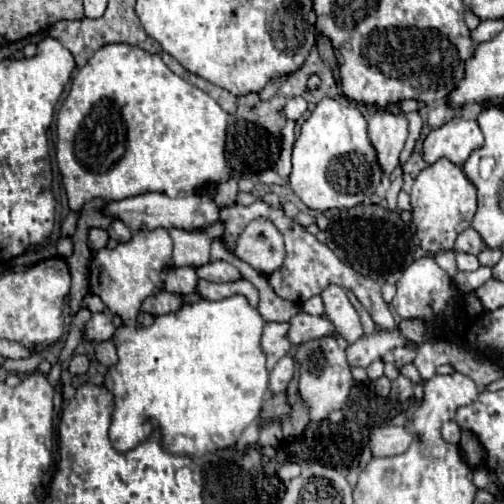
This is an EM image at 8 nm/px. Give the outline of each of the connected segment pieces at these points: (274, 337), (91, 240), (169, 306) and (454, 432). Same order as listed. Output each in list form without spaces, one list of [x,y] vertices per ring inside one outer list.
[[[270,322],[264,326],[260,346],[262,346],[262,352],[266,354],[266,368],[268,370],[272,370],[274,364],[282,356],[286,356],[290,350],[290,342],[288,342],[286,334],[288,334],[286,322]]]
[[[90,228],[88,232],[88,248],[90,250],[98,250],[98,248],[104,248],[108,242],[108,232],[102,230],[102,228]]]
[[[160,290],[158,294],[154,296],[148,296],[142,304],[142,310],[144,312],[150,312],[154,316],[160,316],[160,314],[168,314],[168,312],[176,312],[182,308],[182,296],[180,294],[172,294],[172,292],[166,292],[166,290]]]
[[[446,422],[442,426],[442,436],[446,442],[452,442],[452,444],[458,444],[460,442],[460,426],[456,422]]]

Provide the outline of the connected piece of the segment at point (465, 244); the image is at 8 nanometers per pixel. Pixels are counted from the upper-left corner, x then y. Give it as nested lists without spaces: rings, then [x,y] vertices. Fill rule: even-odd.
[[[466,228],[464,232],[460,232],[454,244],[456,252],[468,252],[468,254],[478,254],[482,248],[484,248],[484,242],[474,228]]]

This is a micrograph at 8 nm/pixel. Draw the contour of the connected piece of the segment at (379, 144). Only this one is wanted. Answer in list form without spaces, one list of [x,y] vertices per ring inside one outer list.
[[[376,110],[368,120],[368,138],[376,148],[376,156],[380,160],[380,168],[384,168],[384,174],[392,174],[392,170],[400,164],[398,156],[408,138],[406,116],[392,114],[388,110]]]

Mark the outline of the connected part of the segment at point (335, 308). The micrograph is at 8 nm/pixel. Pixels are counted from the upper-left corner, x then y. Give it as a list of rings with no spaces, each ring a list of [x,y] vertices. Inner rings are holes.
[[[330,284],[322,290],[320,298],[324,302],[324,316],[328,320],[332,320],[332,324],[336,324],[336,332],[348,344],[352,344],[352,342],[360,340],[360,336],[364,336],[360,316],[354,310],[354,306],[350,304],[344,288],[340,288],[336,284]]]

